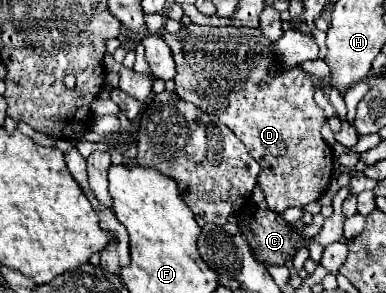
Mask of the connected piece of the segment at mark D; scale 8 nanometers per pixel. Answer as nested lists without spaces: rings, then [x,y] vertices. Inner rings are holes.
[[[188,24],[178,32],[162,32],[164,42],[170,46],[176,62],[176,94],[190,104],[196,104],[202,112],[214,112],[248,148],[252,158],[262,166],[258,174],[258,186],[264,192],[264,200],[270,210],[284,212],[290,206],[306,206],[320,200],[330,186],[334,170],[334,152],[322,140],[320,128],[324,124],[324,112],[314,102],[314,80],[300,66],[282,72],[276,78],[266,76],[270,54],[270,42],[264,38],[260,28],[210,28]]]

